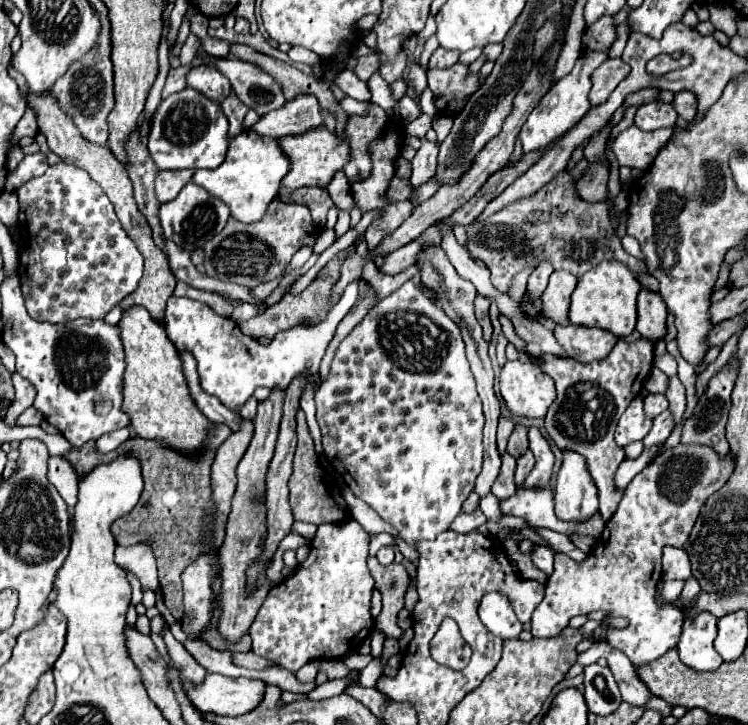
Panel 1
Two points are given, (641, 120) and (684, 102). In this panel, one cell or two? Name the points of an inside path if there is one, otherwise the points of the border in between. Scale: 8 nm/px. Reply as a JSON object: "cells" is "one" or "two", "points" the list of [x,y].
{"cells":"two","points":[[673,103],[673,106],[675,107],[675,110],[678,114],[679,122]]}

